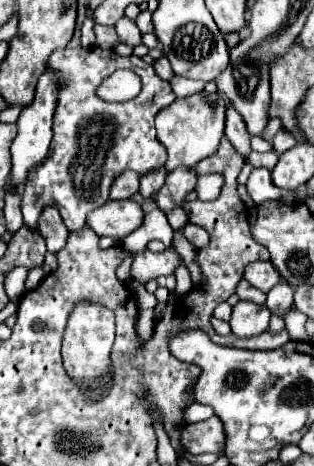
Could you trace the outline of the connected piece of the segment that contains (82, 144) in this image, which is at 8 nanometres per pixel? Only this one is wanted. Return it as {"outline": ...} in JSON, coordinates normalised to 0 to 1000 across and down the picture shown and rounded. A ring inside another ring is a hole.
{"outline":[[[315,99],[182,107],[162,116],[150,142],[169,142],[201,159],[207,185],[188,197],[188,223],[182,223],[182,236],[175,236],[162,322],[143,335],[143,343],[131,343],[118,356],[105,356],[92,365],[92,378],[86,378],[80,399],[73,399],[67,451],[73,451],[80,481],[92,489],[105,489],[111,472],[131,459],[131,451],[143,442],[175,442],[188,451],[188,459],[217,494],[223,498],[252,498],[277,481],[277,459],[341,433],[354,391],[385,369],[424,365],[443,378],[455,378],[455,373],[468,373],[481,365],[500,365],[500,361],[513,361],[525,352],[532,326],[506,309],[506,300],[494,296],[494,245],[513,232],[551,223],[557,219],[557,202],[551,202],[538,176],[513,172],[500,163],[500,155],[487,150],[487,142],[468,137],[462,129],[449,129],[443,120],[385,124],[360,107],[328,107]],[[379,146],[417,146],[424,155],[436,155],[443,167],[449,167],[455,189],[449,189],[443,206],[411,215],[411,219],[366,219],[366,223],[360,219],[334,219],[334,215],[322,215],[309,206],[309,180],[322,180],[328,167],[354,163],[354,155],[366,155]]]}

